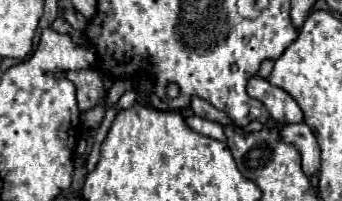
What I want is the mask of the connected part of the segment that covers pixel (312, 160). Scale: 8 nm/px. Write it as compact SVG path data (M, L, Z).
M288 124L282 128L282 140L294 144L304 158L304 174L308 178L320 172L320 148L314 132L304 124Z

